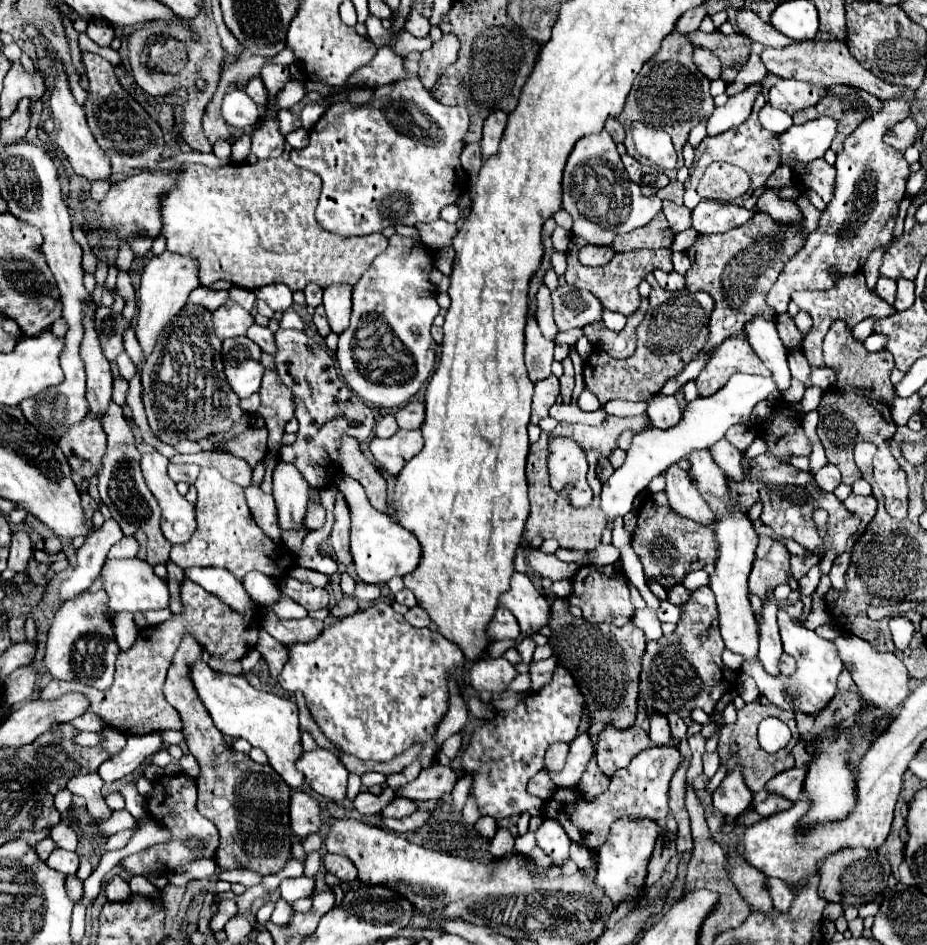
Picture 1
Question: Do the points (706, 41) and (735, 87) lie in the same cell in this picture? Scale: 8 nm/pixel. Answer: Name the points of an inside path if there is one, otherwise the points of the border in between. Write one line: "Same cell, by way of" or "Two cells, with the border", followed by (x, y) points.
Two cells, with the border (727, 83), (732, 83), (735, 80), (738, 70), (749, 60), (751, 41)

